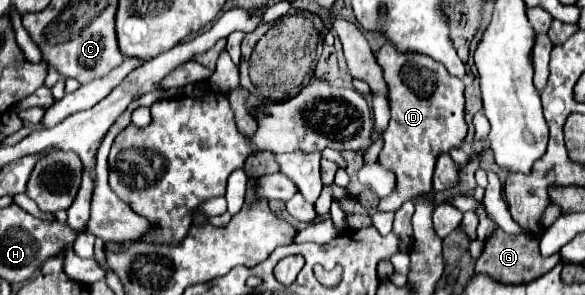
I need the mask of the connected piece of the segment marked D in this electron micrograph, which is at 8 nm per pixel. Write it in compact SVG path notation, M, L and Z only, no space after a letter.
M384 45L380 51L376 51L376 61L384 69L384 79L388 83L388 99L390 99L390 109L392 109L392 119L382 133L384 145L378 157L378 163L392 171L396 175L396 187L394 191L380 199L378 209L380 211L396 211L400 205L408 199L416 199L418 195L426 195L432 191L432 171L436 157L440 153L450 151L452 147L458 147L462 139L466 137L466 121L464 121L464 81L452 77L442 63L434 61L432 57L418 55L418 53L398 53L394 45Z

